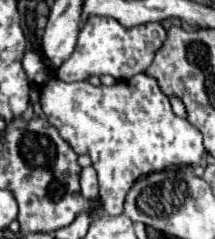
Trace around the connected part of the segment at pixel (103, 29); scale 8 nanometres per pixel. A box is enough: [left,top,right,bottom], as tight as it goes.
[54,19,166,81]

